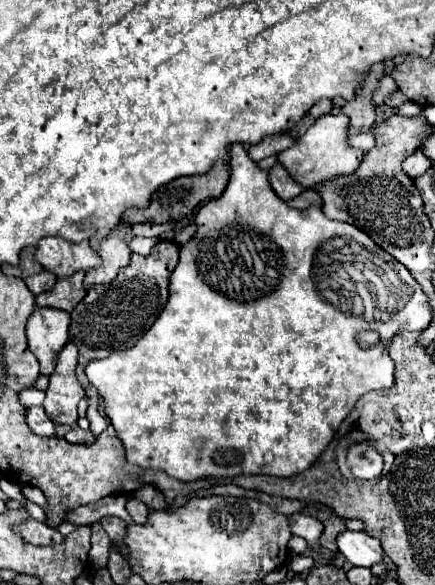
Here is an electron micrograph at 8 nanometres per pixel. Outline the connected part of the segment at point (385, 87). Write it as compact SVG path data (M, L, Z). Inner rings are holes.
M383 76L381 78L381 82L379 82L379 86L377 86L377 90L373 92L373 104L375 106L379 106L389 94L393 94L397 88L395 88L395 82L391 80L391 76Z

